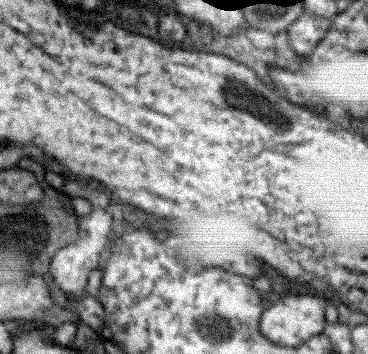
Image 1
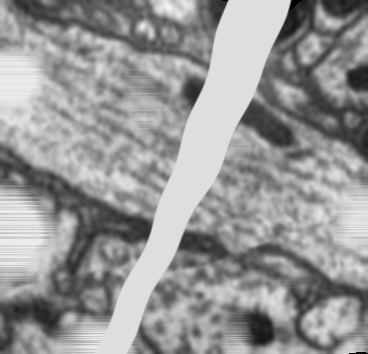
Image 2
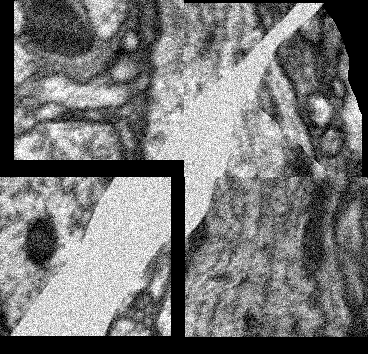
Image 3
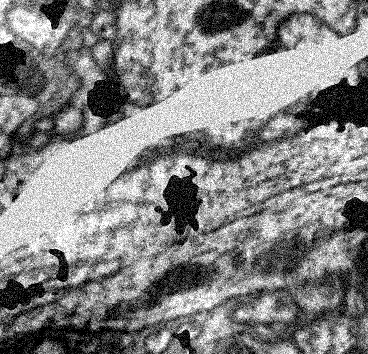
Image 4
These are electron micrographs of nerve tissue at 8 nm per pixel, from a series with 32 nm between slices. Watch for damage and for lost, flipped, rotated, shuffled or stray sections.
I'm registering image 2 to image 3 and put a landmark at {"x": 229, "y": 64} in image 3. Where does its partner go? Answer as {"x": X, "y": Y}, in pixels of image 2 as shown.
{"x": 93, "y": 65}

